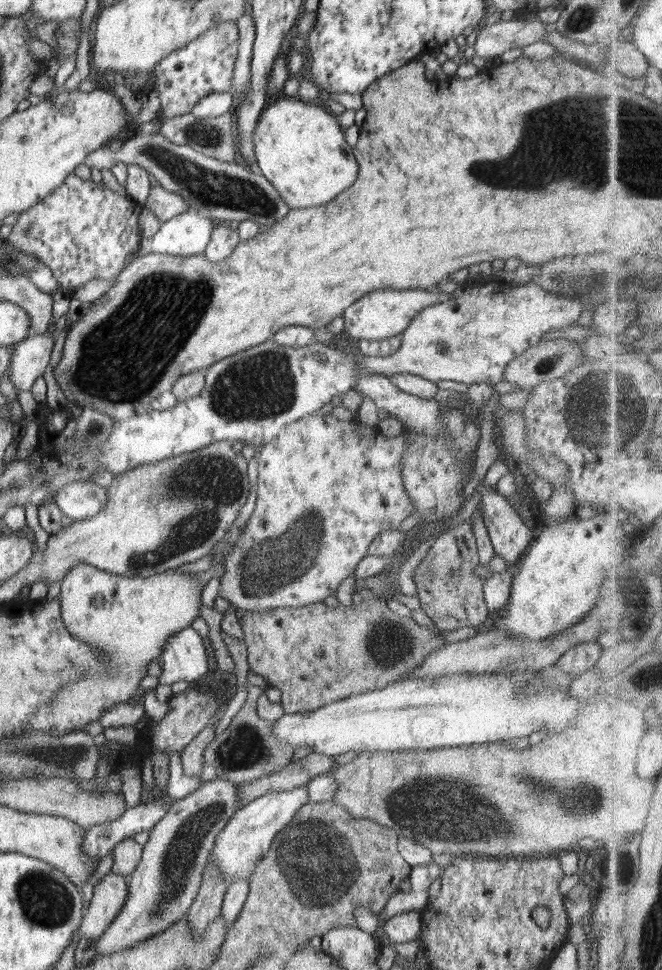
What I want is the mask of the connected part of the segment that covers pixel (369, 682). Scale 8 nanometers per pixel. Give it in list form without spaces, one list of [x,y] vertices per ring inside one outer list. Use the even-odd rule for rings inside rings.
[[[374,596],[368,601],[363,600],[360,604],[351,604],[350,608],[338,604],[336,609],[330,609],[325,603],[317,602],[306,606],[271,608],[262,612],[251,610],[239,612],[239,621],[244,633],[242,639],[247,646],[249,669],[254,674],[263,676],[269,686],[275,686],[282,691],[279,703],[281,712],[290,715],[306,709],[312,711],[356,693],[391,686],[396,681],[402,680],[411,668],[422,664],[428,653],[444,645],[432,629],[418,625],[411,617],[400,616],[388,608],[386,599]],[[366,626],[368,632],[374,626],[378,626],[368,646],[380,664],[376,664],[366,654]]]

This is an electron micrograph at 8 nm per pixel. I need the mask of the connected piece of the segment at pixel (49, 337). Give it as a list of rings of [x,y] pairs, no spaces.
[[[50,331],[31,334],[14,345],[8,370],[17,394],[32,389],[34,382],[43,375],[49,365],[54,349],[55,336]]]

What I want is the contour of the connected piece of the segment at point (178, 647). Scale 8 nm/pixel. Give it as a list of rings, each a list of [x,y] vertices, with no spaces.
[[[191,626],[168,637],[161,652],[164,664],[161,666],[160,684],[186,680],[194,685],[208,672],[208,656],[202,638]]]

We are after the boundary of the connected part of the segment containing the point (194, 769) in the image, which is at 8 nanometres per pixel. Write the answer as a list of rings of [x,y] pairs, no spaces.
[[[219,710],[216,717],[212,718],[206,728],[200,731],[200,734],[194,740],[190,740],[190,744],[182,751],[181,765],[186,776],[194,778],[194,776],[201,775],[204,767],[204,751],[206,751],[208,745],[212,744],[212,740],[216,738],[215,731],[223,714],[224,711]]]

